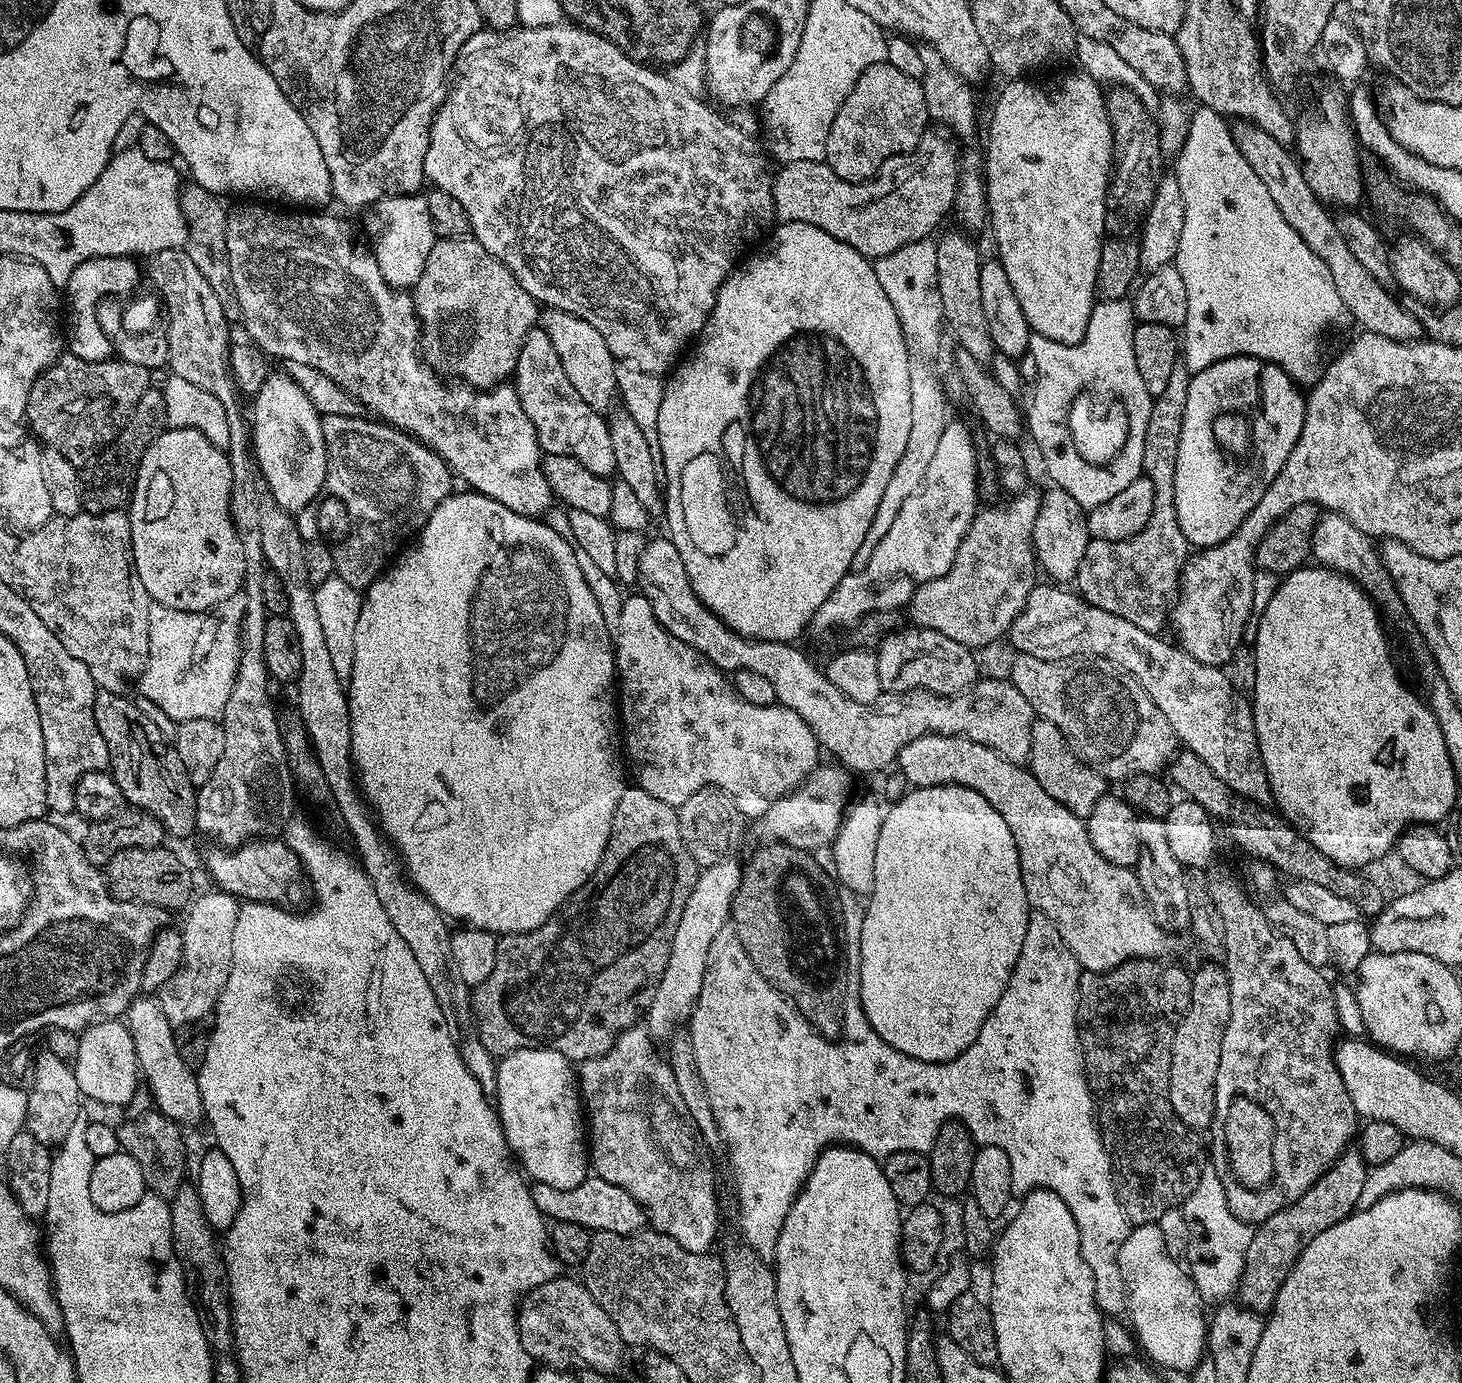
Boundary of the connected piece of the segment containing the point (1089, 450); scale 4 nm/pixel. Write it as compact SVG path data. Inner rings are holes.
M1131 299L1123 300L1100 300L1092 308L1090 322L1086 326L1086 334L1076 344L1059 344L1053 340L1047 340L1041 336L1033 334L1028 343L1028 352L1032 354L1037 366L1037 376L1044 376L1044 384L1034 384L1034 386L1076 386L1078 380L1084 382L1090 388L1090 394L1096 386L1096 378L1100 370L1106 370L1106 380L1120 380L1118 384L1108 384L1106 390L1114 390L1124 396L1132 396L1130 406L1096 406L1096 408L1132 408L1132 410L1114 410L1110 414L1108 422L1098 422L1104 424L1100 430L1094 430L1086 434L1086 438L1078 440L1078 434L1084 434L1084 426L1036 426L1030 434L1052 434L1056 438L1056 432L1068 432L1072 440L1076 440L1075 446L1070 452L1075 456L1073 461L1064 460L1064 476L1056 472L1056 458L1042 458L1043 467L1046 469L1046 476L1055 487L1066 490L1074 502L1078 502L1085 510L1091 510L1094 506L1102 506L1102 502L1110 502L1114 494L1126 490L1130 482L1137 480L1144 471L1142 466L1142 446L1146 446L1146 422L1150 422L1150 410L1154 397L1146 390L1146 385L1142 383L1142 378L1138 374L1138 362L1134 362L1134 330L1136 329L1136 313L1132 310Z

